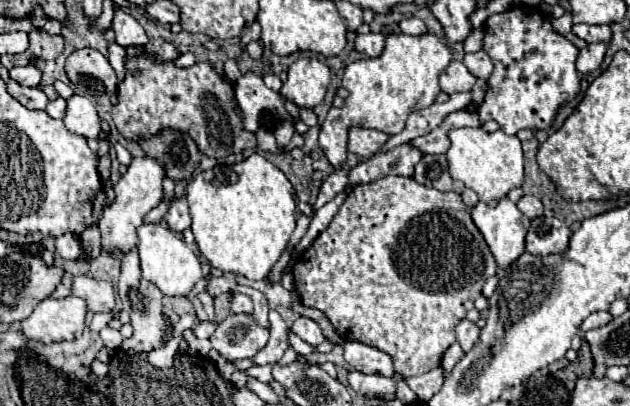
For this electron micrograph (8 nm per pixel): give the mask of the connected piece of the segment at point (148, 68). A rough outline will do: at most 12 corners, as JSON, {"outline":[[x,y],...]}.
{"outline":[[127,63],[113,123],[127,139],[187,131],[223,159],[257,147],[209,63]]}

